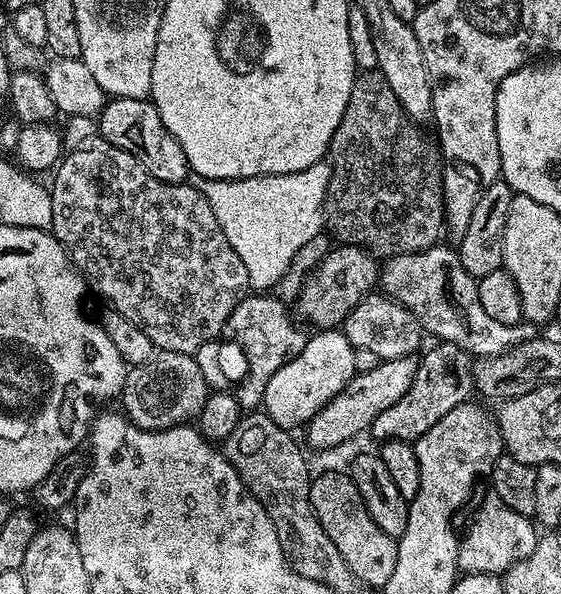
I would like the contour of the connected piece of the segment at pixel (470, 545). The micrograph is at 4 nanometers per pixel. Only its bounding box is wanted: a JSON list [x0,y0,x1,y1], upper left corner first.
[458,495,540,574]

